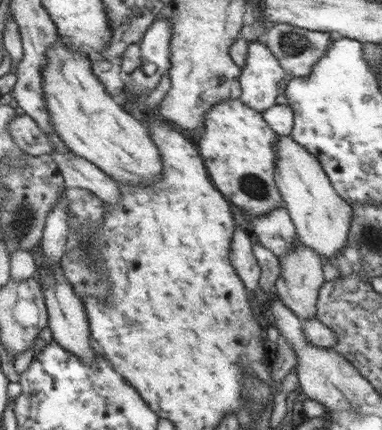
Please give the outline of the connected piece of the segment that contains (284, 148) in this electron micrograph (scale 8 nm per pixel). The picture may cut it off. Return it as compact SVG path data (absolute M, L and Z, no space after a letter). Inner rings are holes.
M291 135L279 136L274 148L278 156L274 180L300 243L314 249L322 258L332 260L348 241L352 221L351 203L334 190L318 157L308 153Z

